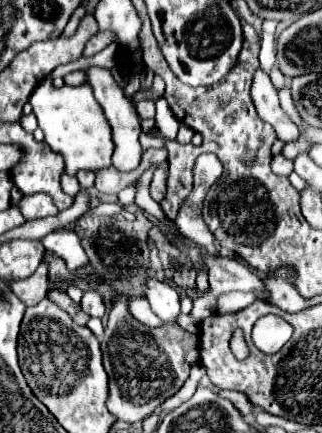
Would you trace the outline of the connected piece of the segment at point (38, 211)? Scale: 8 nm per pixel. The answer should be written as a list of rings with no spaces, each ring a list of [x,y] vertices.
[[[35,193],[35,195],[27,195],[21,199],[21,203],[17,205],[21,209],[21,213],[25,215],[25,219],[37,219],[37,217],[55,217],[59,213],[59,209],[55,207],[53,199],[45,193]]]

